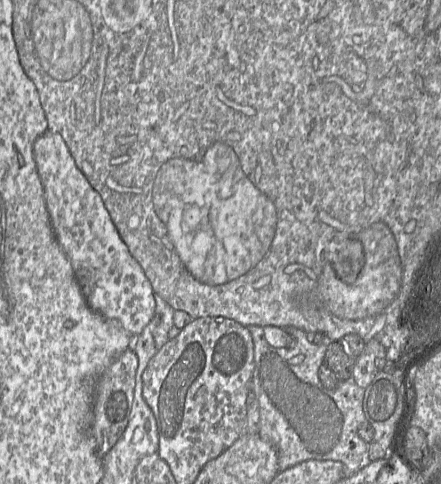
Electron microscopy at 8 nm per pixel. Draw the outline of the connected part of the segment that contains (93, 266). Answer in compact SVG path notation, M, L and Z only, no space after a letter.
M46 130L36 139L33 150L52 228L89 306L137 336L155 315L155 294L150 281L131 256L100 195L77 167L61 135Z

